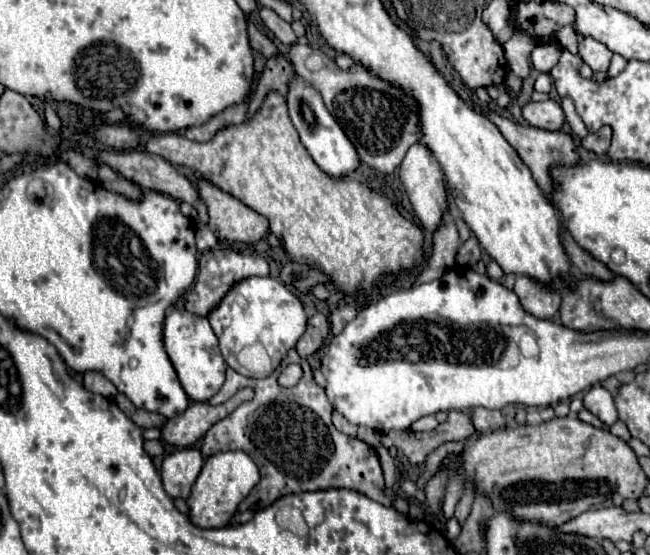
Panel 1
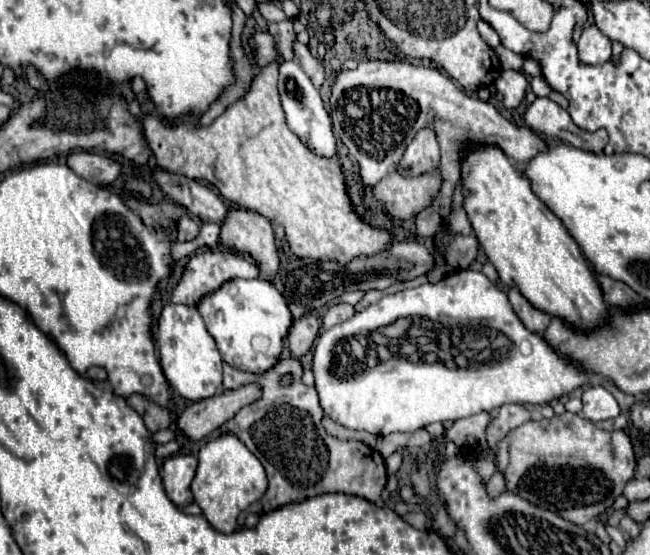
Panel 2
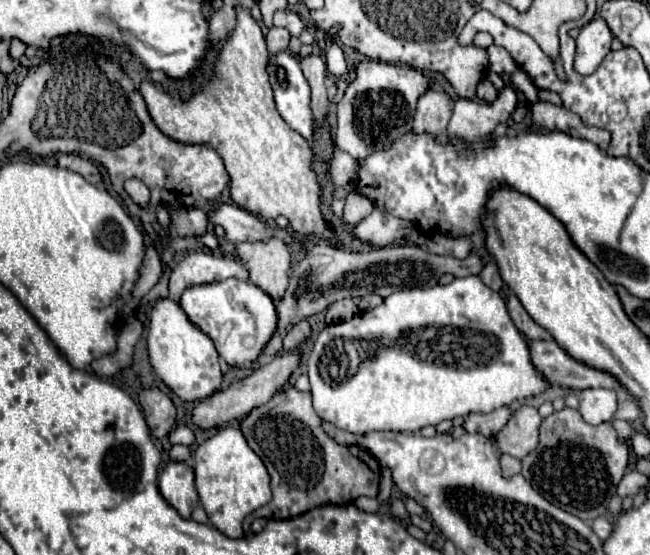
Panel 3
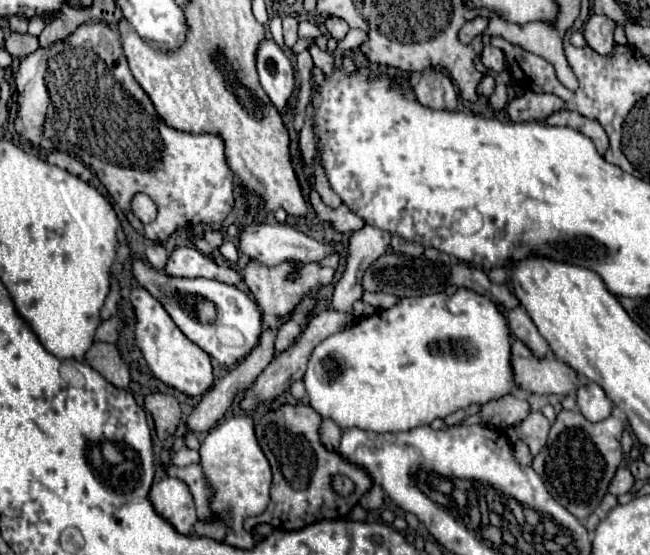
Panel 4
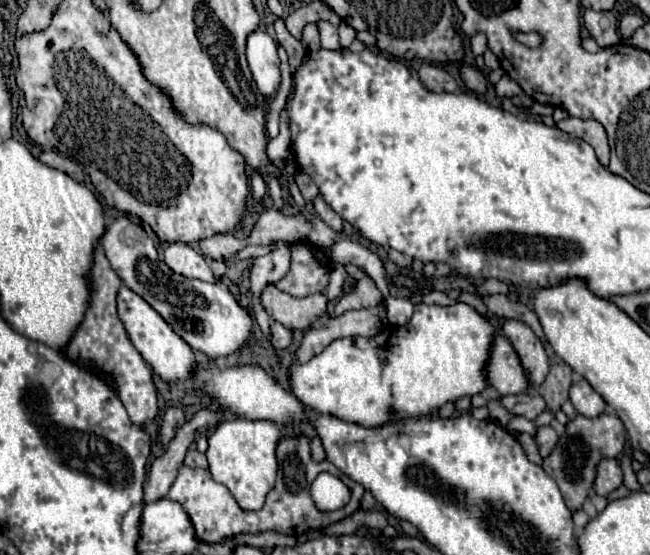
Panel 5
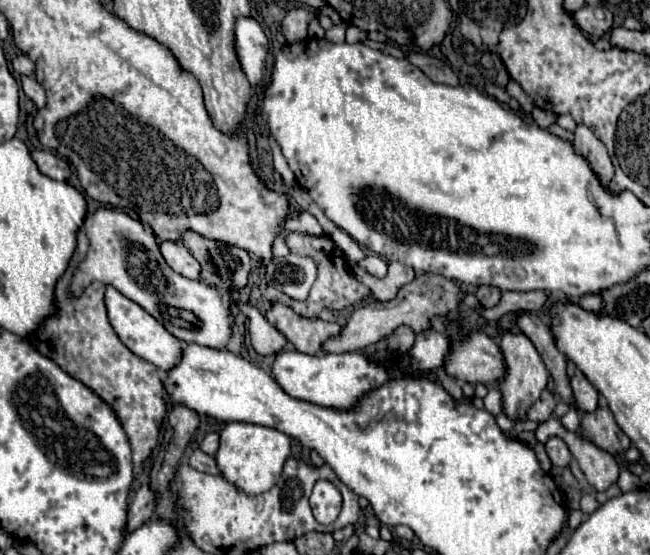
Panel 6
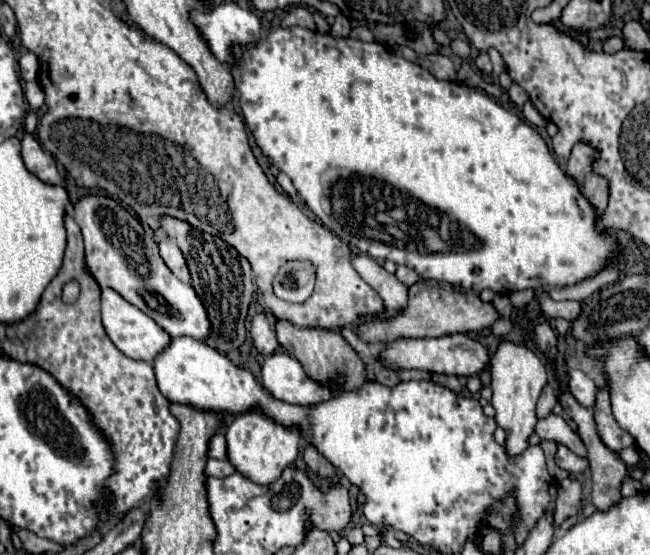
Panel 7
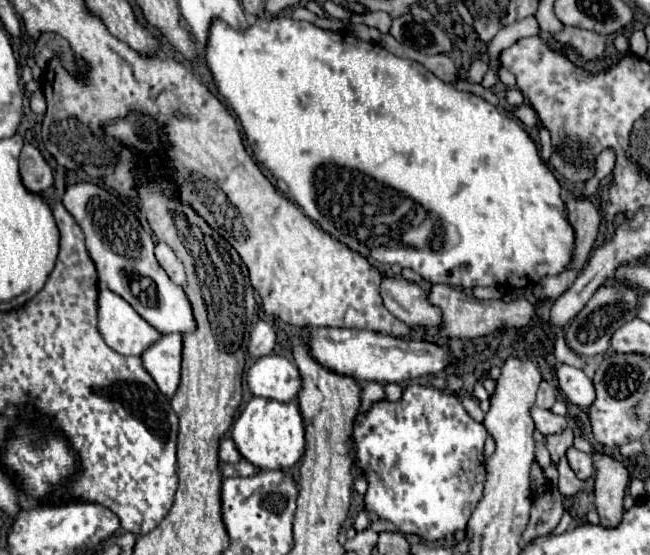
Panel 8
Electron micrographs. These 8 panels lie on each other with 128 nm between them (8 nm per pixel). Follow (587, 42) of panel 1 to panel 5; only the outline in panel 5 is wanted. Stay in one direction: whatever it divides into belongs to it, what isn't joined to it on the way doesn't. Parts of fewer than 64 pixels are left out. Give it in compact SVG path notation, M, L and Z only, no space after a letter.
M586 10L584 12L584 26L590 32L590 36L598 42L600 48L614 46L614 44L620 42L618 22L616 22L614 14L610 14L610 12Z

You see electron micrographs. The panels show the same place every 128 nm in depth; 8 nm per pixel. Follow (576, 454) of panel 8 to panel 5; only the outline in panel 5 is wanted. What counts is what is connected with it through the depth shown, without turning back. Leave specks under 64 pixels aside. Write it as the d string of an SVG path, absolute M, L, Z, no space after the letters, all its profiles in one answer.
M538 426L536 428L536 436L534 436L536 444L538 444L538 450L540 450L540 456L548 456L548 452L552 450L552 444L556 444L558 436L554 432L552 426Z

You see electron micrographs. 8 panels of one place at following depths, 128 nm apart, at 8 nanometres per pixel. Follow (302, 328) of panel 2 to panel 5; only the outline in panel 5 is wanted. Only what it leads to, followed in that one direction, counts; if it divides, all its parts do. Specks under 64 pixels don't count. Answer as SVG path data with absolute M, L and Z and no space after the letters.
M272 322L272 346L276 350L284 350L288 348L292 342L292 330L282 326L280 322Z

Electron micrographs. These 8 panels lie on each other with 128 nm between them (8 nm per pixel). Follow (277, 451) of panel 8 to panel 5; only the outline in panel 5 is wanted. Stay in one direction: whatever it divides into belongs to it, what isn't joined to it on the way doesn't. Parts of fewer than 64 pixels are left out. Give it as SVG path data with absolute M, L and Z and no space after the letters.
M234 418L222 422L214 434L208 438L208 470L212 478L224 484L232 498L238 502L242 510L256 512L264 506L266 494L274 488L276 478L276 440L280 440L280 428L270 420L248 420Z

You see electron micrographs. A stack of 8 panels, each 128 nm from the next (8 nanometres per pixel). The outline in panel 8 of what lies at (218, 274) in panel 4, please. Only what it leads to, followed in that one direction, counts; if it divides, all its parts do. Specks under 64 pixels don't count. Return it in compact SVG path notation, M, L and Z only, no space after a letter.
M158 242L158 244L156 244L156 260L160 262L160 266L168 272L168 276L170 276L176 284L180 284L180 286L186 284L184 266L182 266L180 258L176 256L176 252L174 252L168 244L164 244L164 242Z

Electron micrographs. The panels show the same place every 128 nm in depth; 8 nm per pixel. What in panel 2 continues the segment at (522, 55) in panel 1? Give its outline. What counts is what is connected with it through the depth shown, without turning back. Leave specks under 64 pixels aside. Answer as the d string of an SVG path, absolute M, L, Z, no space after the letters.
M498 46L498 48L494 48L494 52L498 54L498 58L500 58L500 62L502 62L502 68L510 68L510 70L522 70L522 64L524 64L524 56L520 56L520 54L516 54L516 52L512 52L512 50L508 50L508 48L504 48L504 46Z

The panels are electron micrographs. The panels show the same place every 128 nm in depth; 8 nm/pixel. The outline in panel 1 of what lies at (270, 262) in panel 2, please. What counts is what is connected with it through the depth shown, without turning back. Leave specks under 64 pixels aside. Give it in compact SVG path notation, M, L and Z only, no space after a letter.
M202 178L196 190L200 200L208 208L212 232L216 234L216 238L252 244L262 240L268 232L268 220L264 216L254 212L228 192L222 192L212 182Z

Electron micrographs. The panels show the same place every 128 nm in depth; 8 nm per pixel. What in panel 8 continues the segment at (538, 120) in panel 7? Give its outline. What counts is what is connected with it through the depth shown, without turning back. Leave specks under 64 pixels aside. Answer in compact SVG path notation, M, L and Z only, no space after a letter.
M521 106L513 111L513 115L517 120L521 121L522 124L528 127L535 127L537 120L535 119L535 112L532 107Z

